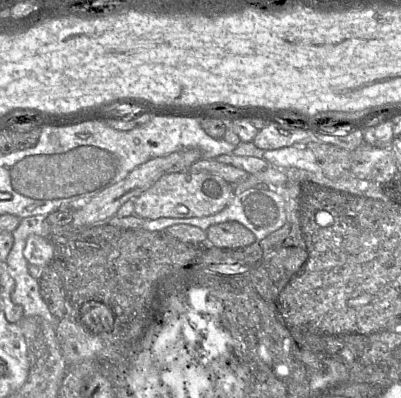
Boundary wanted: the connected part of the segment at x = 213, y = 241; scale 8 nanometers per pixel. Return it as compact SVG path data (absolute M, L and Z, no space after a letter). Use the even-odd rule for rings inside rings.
M236 221L211 225L206 234L207 244L217 248L245 248L256 241L254 233Z

